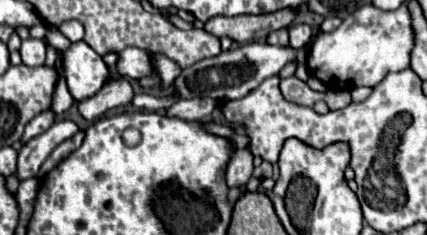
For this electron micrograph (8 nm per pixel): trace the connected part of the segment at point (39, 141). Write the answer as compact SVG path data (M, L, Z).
M60 120L54 122L44 134L32 138L28 144L24 144L18 152L18 178L34 178L42 166L42 162L50 156L50 152L64 140L72 138L78 132L78 126L70 120L62 122L66 128L60 130Z

